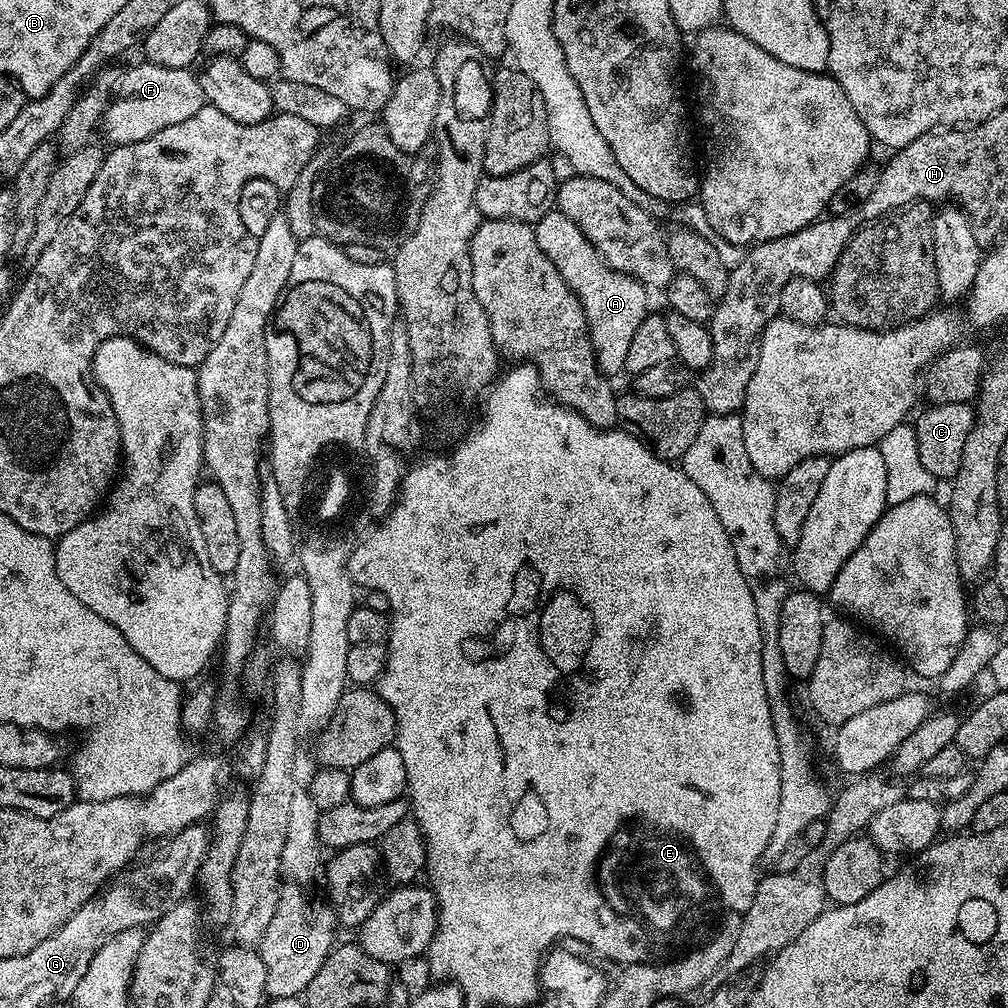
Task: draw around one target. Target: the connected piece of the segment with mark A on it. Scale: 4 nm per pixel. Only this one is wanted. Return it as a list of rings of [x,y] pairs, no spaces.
[[[559,210],[546,213],[541,220],[536,221],[534,227],[538,246],[542,246],[542,254],[546,254],[546,258],[550,258],[550,262],[554,262],[554,266],[562,274],[566,286],[570,286],[570,290],[582,302],[584,313],[588,319],[588,329],[592,335],[592,349],[596,355],[596,365],[608,378],[615,377],[615,372],[623,373],[626,353],[630,350],[630,341],[634,339],[634,334],[637,332],[642,318],[646,318],[650,314],[649,289],[637,282],[633,276],[627,276],[611,268],[598,254],[598,250],[594,250],[594,246],[588,241],[586,234],[582,234],[580,227],[574,222],[570,222],[570,218],[566,218],[566,214],[562,214]]]

